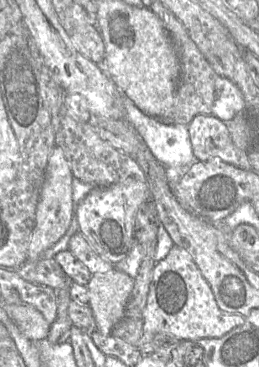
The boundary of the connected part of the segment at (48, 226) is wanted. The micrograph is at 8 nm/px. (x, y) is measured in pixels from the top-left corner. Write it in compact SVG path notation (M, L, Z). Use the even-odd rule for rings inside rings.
M55 146L46 166L26 261L39 259L43 252L53 246L68 230L74 210L73 179L70 164L66 160L63 150Z

